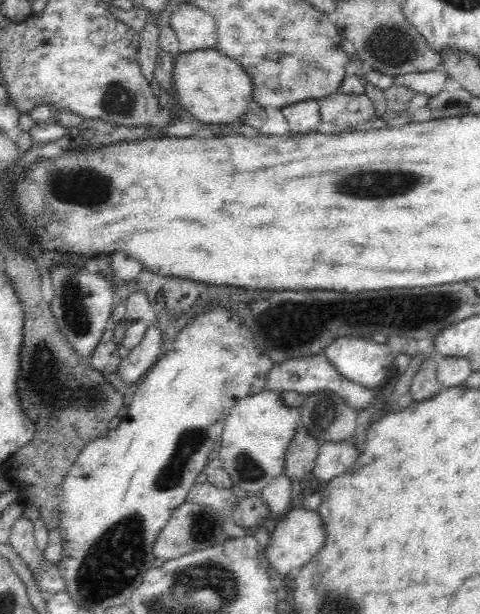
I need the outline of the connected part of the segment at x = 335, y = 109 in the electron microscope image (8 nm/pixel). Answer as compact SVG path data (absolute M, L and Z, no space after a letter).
M334 92L318 100L321 122L317 132L321 134L340 134L341 131L354 130L359 122L377 116L373 102L364 94L343 94Z

